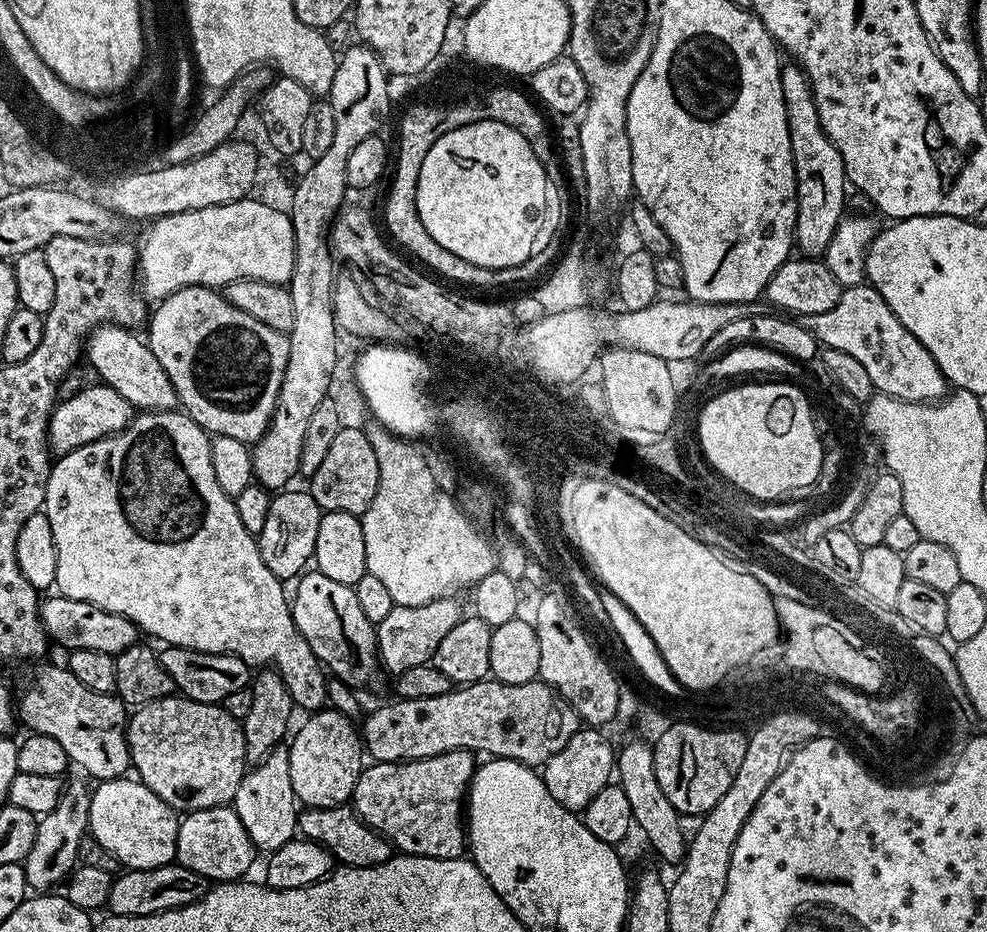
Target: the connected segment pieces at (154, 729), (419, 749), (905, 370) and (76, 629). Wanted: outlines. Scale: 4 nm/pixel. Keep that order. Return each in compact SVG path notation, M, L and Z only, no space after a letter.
M183 694L158 697L129 715L126 731L128 759L134 772L136 768L135 775L177 814L231 805L246 771L246 742L241 721L230 718L223 706L194 702Z
M491 678L480 680L477 684L465 684L453 687L451 692L437 697L414 698L413 700L393 699L393 704L384 704L376 708L362 724L362 744L376 762L394 762L395 760L421 760L450 750L466 750L473 754L488 752L489 757L501 760L517 760L523 764L543 766L558 750L570 742L575 732L582 727L580 716L568 705L563 696L552 691L539 679L525 684L504 684Z
M867 282L845 287L830 310L822 310L822 314L800 316L798 322L802 330L810 330L810 334L814 334L817 345L842 350L856 358L870 374L870 382L877 393L909 402L935 402L949 391L950 385L944 379L942 370L938 370L938 362L930 358L930 350L926 350L922 342L918 342L918 338L914 338L914 334L910 334L902 322L898 322L894 310L886 306L882 294L878 294L878 290Z
M52 594L40 607L40 621L48 631L49 641L53 645L61 644L64 650L98 650L111 656L117 652L131 648L141 639L142 633L130 618L122 618L113 612L102 610L90 602L78 602L59 594Z

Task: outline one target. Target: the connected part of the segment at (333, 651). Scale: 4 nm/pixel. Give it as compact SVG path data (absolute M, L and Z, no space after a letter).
M308 570L295 581L296 597L290 600L296 630L306 638L310 650L335 679L349 685L353 690L360 687L378 672L376 651L376 625L366 618L362 602L358 602L356 588L350 584L333 582L326 574Z

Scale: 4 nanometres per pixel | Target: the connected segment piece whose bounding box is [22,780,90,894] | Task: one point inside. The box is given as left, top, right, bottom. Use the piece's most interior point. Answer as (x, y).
(59, 833)

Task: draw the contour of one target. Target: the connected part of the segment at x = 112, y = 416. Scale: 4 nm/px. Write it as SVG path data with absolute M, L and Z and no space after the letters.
M95 382L89 388L76 392L59 401L52 409L52 417L48 420L48 447L57 457L62 457L74 451L78 446L86 446L95 440L107 436L115 436L132 420L134 409L118 390L109 384Z

